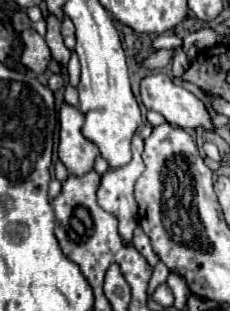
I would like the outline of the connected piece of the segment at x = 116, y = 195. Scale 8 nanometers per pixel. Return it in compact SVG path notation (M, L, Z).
M136 134L132 138L132 162L126 164L124 168L108 170L102 176L102 184L98 188L98 206L106 210L108 214L116 216L118 230L124 244L130 244L132 232L138 226L138 220L136 220L138 208L136 208L136 200L132 192L134 192L136 180L144 172L142 150L144 150L144 140Z

